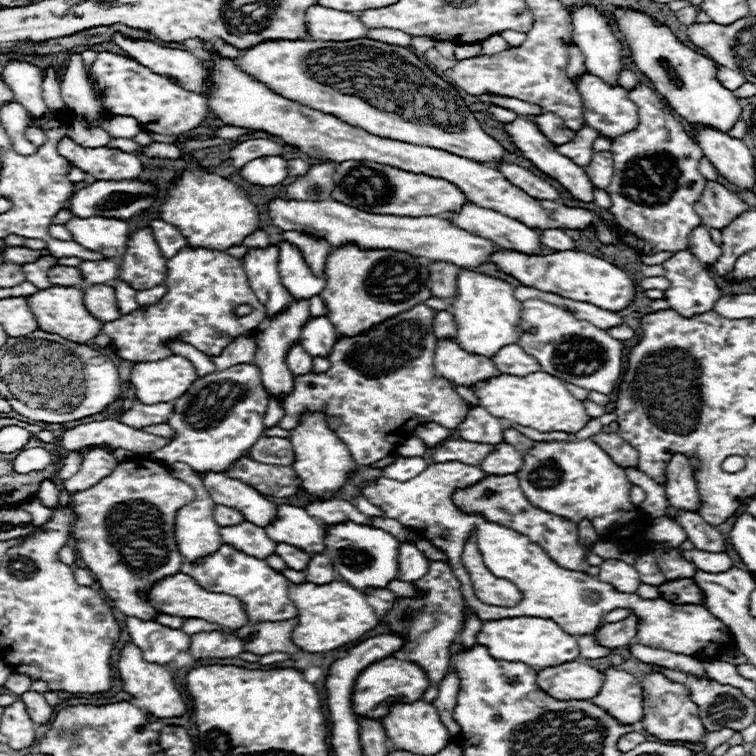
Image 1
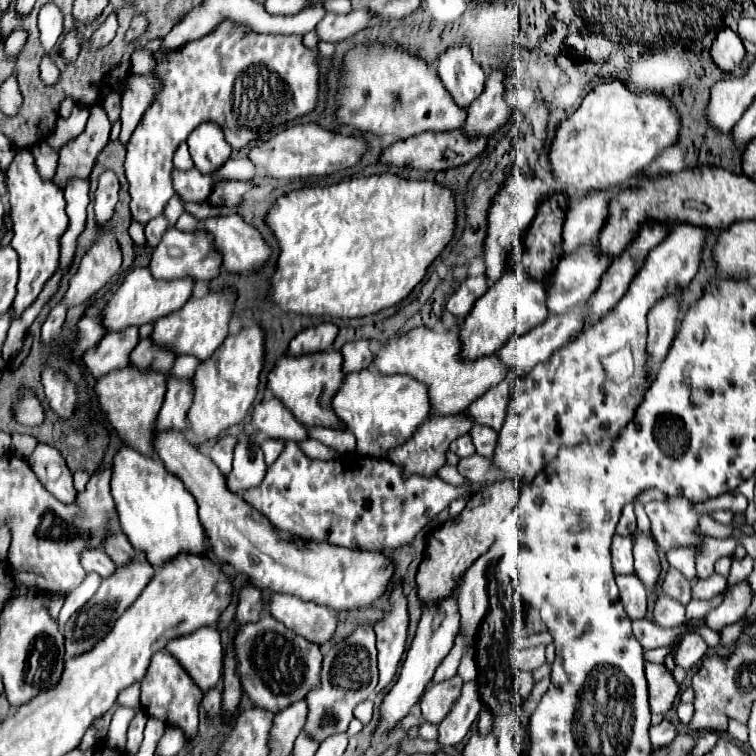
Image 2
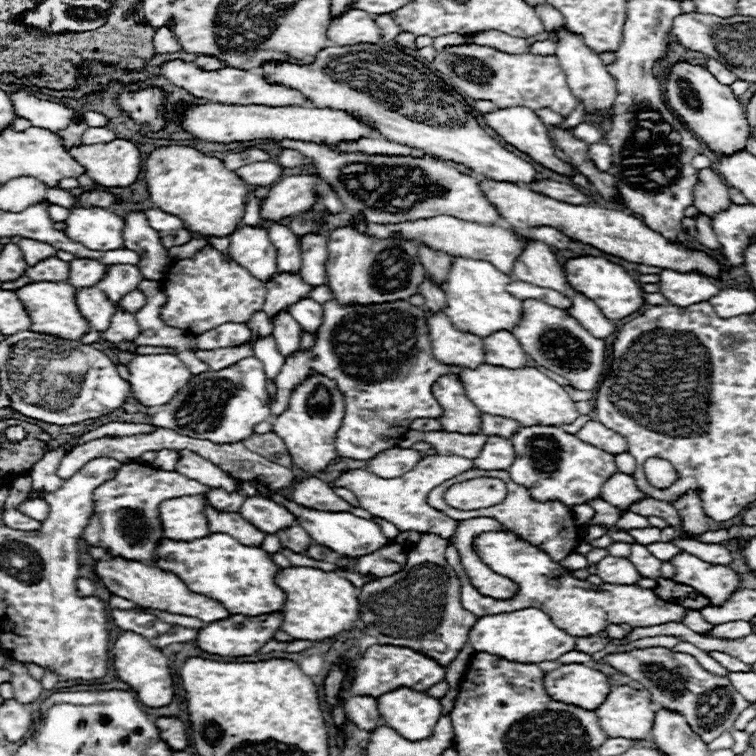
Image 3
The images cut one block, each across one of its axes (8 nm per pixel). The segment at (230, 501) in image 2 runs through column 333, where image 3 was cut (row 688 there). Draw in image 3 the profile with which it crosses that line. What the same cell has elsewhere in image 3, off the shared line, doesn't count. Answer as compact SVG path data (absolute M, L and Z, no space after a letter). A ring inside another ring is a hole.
M564 664L544 674L544 688L550 698L596 710L610 692L608 678L584 664Z

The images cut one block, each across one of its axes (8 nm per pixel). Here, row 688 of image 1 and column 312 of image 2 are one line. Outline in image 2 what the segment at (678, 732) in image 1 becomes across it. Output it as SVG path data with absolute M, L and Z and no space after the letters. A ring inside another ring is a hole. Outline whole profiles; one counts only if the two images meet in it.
M262 616L258 622L244 624L236 634L238 670L244 692L250 700L264 710L280 712L290 704L304 700L306 694L320 684L322 652L320 646L288 630L282 622L272 616Z

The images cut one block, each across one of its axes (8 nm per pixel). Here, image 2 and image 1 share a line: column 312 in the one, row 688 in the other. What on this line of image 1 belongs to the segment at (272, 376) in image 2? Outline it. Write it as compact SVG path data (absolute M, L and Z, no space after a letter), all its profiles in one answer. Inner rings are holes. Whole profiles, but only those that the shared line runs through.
M388 656L388 658L382 658L378 662L370 664L366 670L360 672L360 676L356 678L356 684L354 684L352 708L360 716L370 716L370 718L378 720L388 712L390 704L394 704L398 700L414 702L414 700L422 698L422 694L424 694L424 690L428 686L430 686L430 680L428 680L426 672L418 664Z

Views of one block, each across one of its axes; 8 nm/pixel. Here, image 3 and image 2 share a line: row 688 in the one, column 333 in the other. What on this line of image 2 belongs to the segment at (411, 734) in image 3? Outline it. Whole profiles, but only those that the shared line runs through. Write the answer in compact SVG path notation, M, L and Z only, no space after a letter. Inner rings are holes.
M368 368L344 376L344 382L332 398L332 410L344 428L356 436L358 454L384 458L392 446L404 444L428 418L428 392L408 376L384 376L376 368Z

